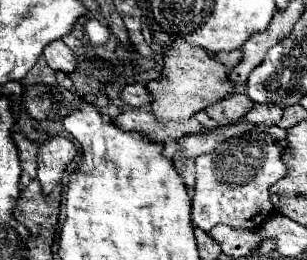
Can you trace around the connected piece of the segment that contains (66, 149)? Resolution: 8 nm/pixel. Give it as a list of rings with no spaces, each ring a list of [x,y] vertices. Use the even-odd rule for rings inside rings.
[[[48,137],[40,149],[38,149],[38,181],[42,183],[42,193],[50,193],[64,177],[66,173],[66,167],[74,161],[78,149],[76,145],[70,141],[70,139],[58,139],[58,137]]]

